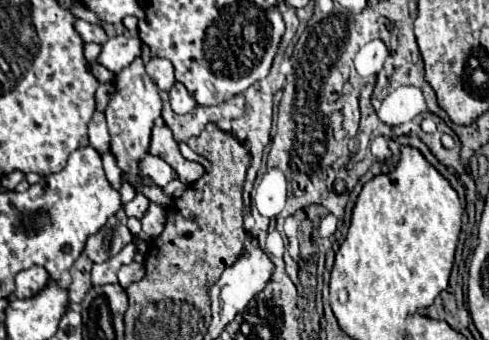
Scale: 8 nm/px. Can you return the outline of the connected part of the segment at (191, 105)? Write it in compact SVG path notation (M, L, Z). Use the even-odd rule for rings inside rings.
M176 82L172 86L172 90L170 90L170 104L172 104L172 110L176 114L186 114L186 112L190 112L190 110L196 108L194 98L190 98L186 86L182 86L180 82Z

